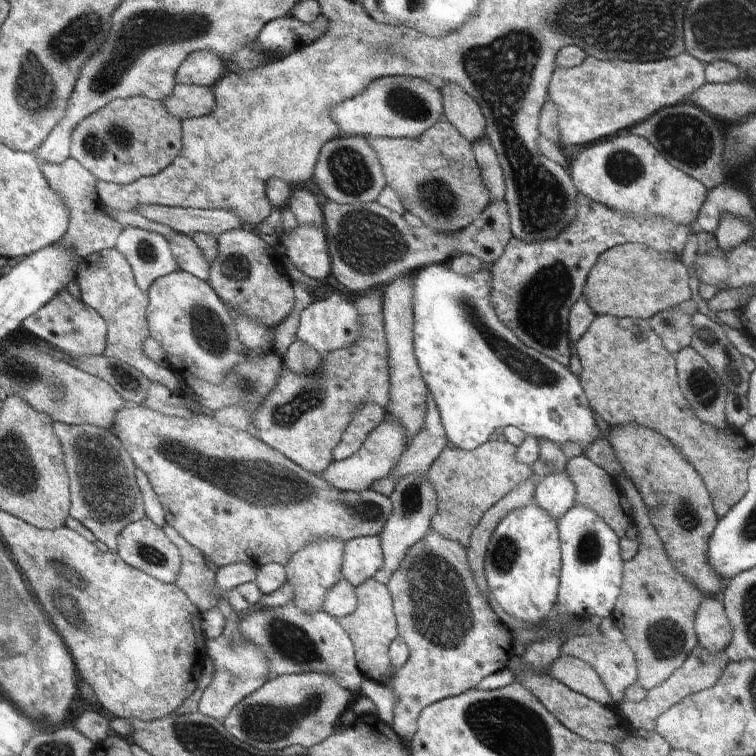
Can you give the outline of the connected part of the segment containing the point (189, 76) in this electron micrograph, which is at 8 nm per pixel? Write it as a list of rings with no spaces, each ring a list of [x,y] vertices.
[[[210,50],[191,53],[176,70],[175,82],[211,88],[225,74],[224,63],[222,57]]]

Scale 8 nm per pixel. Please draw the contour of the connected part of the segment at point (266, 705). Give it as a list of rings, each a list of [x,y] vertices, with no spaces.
[[[302,672],[272,677],[256,692],[238,702],[222,725],[231,736],[260,751],[274,751],[293,745],[312,746],[334,732],[334,724],[347,710],[355,693],[342,688],[330,674]]]

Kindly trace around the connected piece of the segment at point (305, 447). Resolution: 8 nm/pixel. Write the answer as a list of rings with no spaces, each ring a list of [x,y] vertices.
[[[368,292],[353,302],[358,308],[358,316],[362,320],[362,338],[354,342],[348,348],[330,352],[322,357],[322,370],[316,374],[305,374],[296,376],[294,372],[290,374],[288,368],[282,368],[276,386],[270,390],[270,394],[264,398],[264,402],[256,408],[254,412],[254,422],[252,422],[249,433],[264,442],[288,460],[298,464],[310,474],[320,475],[334,461],[332,452],[340,443],[346,426],[350,424],[356,408],[364,402],[375,402],[375,404],[385,407],[389,402],[389,374],[387,355],[387,343],[385,340],[385,322],[382,310],[382,296],[375,292]]]

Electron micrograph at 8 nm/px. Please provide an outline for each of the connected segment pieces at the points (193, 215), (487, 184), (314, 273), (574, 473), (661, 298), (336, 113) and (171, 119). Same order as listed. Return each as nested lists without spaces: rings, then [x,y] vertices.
[[[146,204],[138,208],[137,212],[147,220],[170,226],[174,232],[188,237],[192,237],[196,232],[218,237],[244,225],[236,212],[223,209],[182,209]]]
[[[487,138],[473,144],[474,157],[484,187],[488,190],[491,202],[505,202],[506,184],[502,168],[494,148]]]
[[[298,226],[280,238],[282,244],[286,246],[285,256],[308,278],[313,280],[324,280],[331,274],[330,258],[326,246],[326,236],[324,236],[323,226]]]
[[[584,455],[570,458],[567,461],[565,472],[570,476],[570,480],[576,488],[574,505],[580,504],[594,510],[598,516],[602,516],[606,525],[618,534],[618,538],[622,539],[626,535],[626,530],[635,524],[634,514],[632,514],[632,506],[626,500],[626,496],[621,492],[614,478],[596,464],[593,464]]]
[[[625,243],[607,249],[598,256],[596,264],[588,274],[583,297],[596,316],[609,315],[618,319],[633,317],[648,321],[654,314],[678,307],[692,298],[688,280],[690,280],[688,272],[679,256],[654,252],[642,244]]]
[[[408,75],[390,76],[370,82],[362,94],[336,104],[330,112],[338,122],[340,136],[389,137],[414,139],[422,136],[441,120],[444,113],[444,98],[439,83],[422,80]]]
[[[144,96],[112,100],[107,106],[84,118],[72,132],[70,157],[86,168],[97,181],[128,185],[142,177],[152,177],[165,170],[183,148],[182,121],[166,110],[160,101]]]

